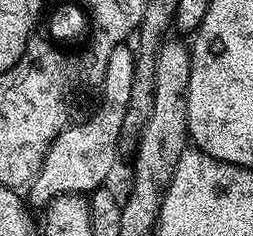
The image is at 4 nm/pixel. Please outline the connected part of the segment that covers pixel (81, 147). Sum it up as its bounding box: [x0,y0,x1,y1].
[27,43,137,207]

